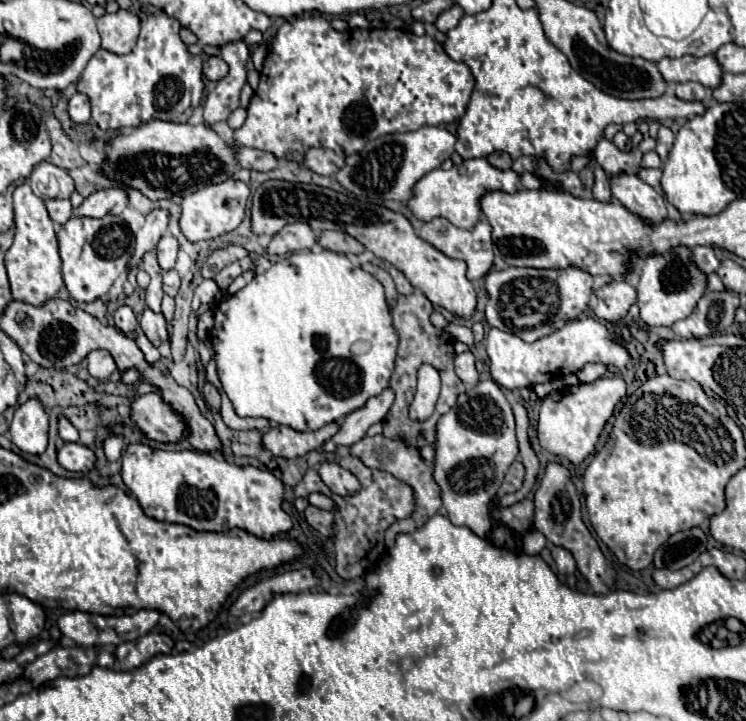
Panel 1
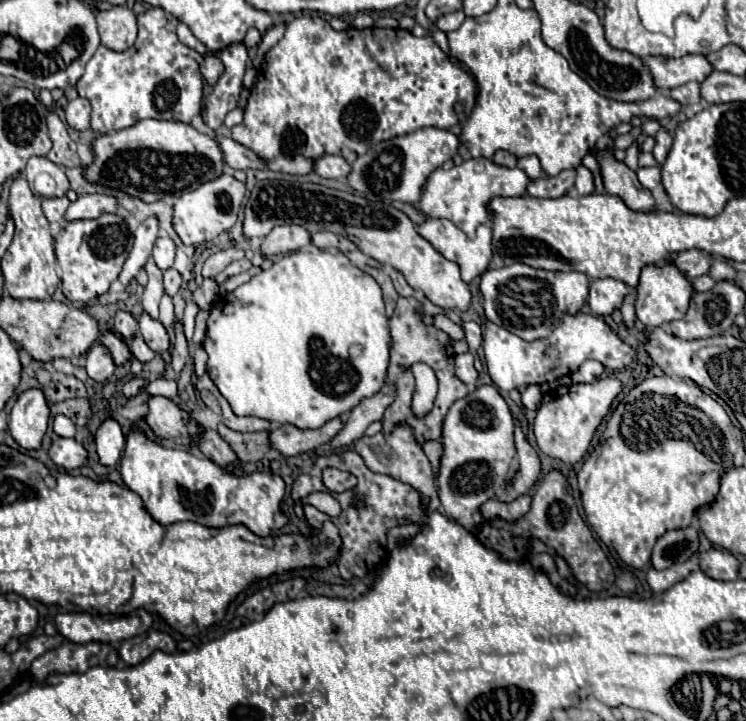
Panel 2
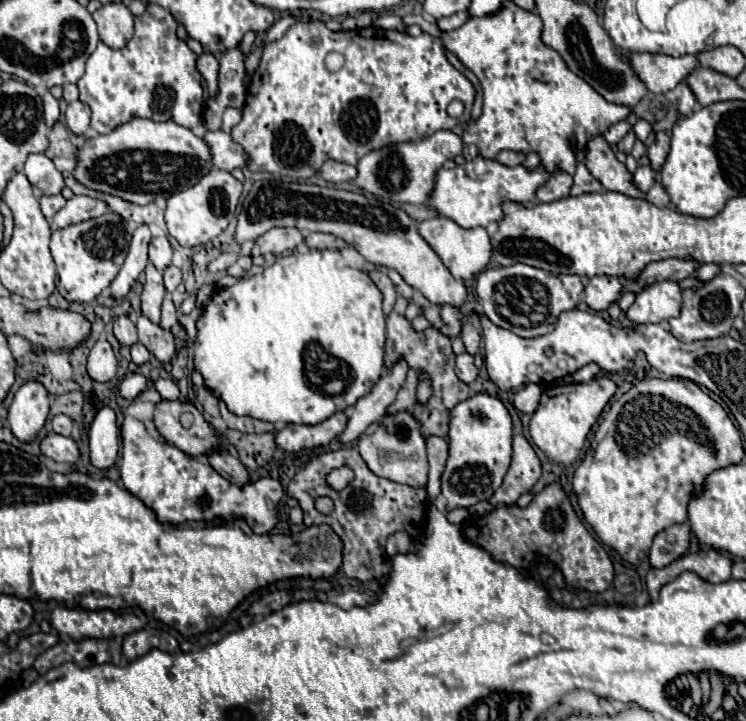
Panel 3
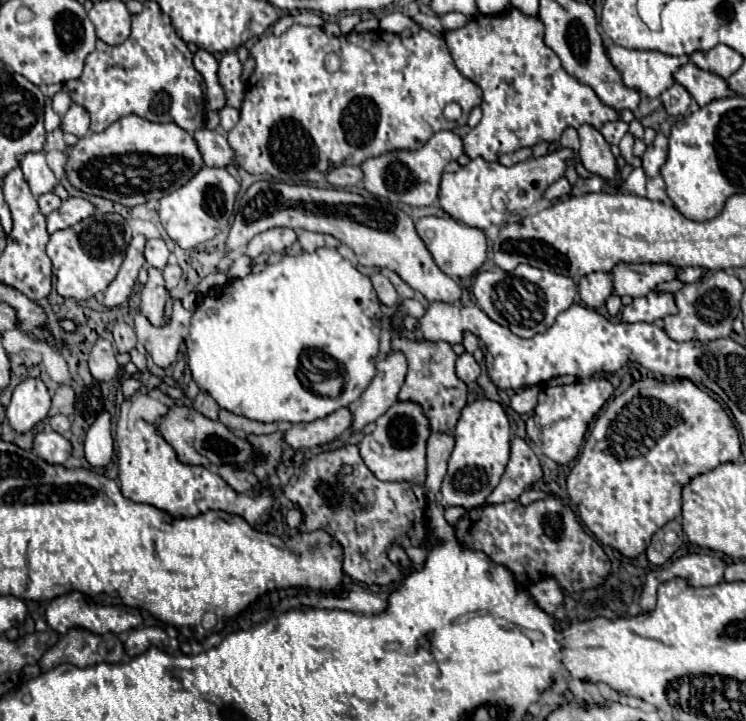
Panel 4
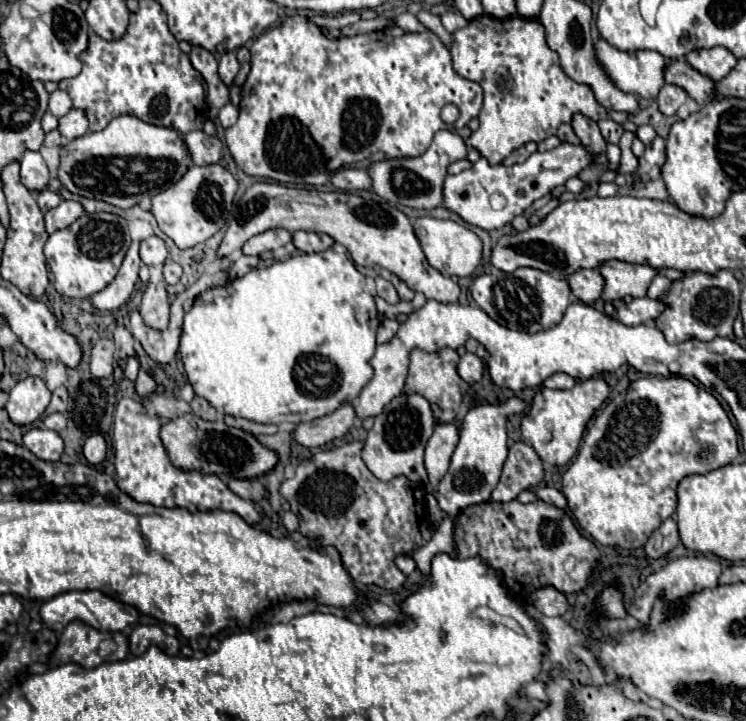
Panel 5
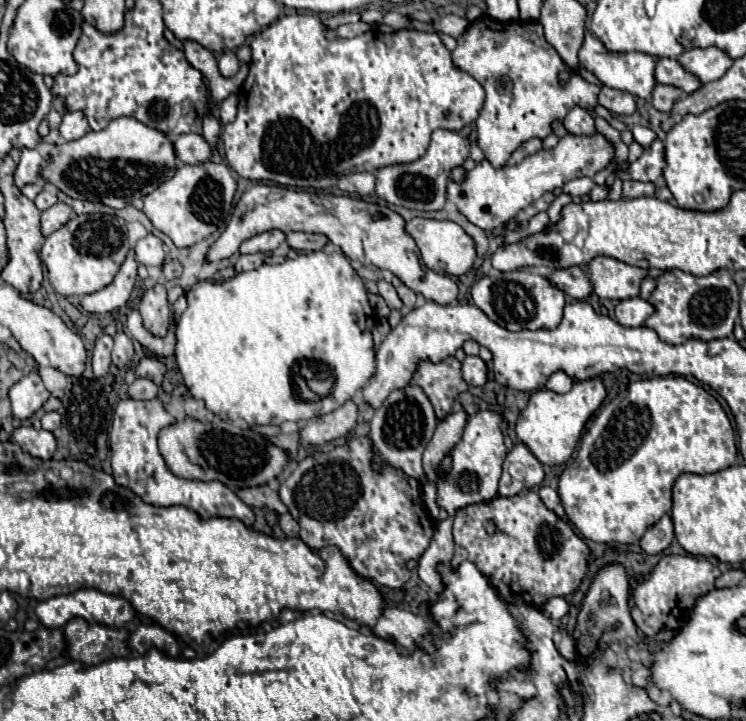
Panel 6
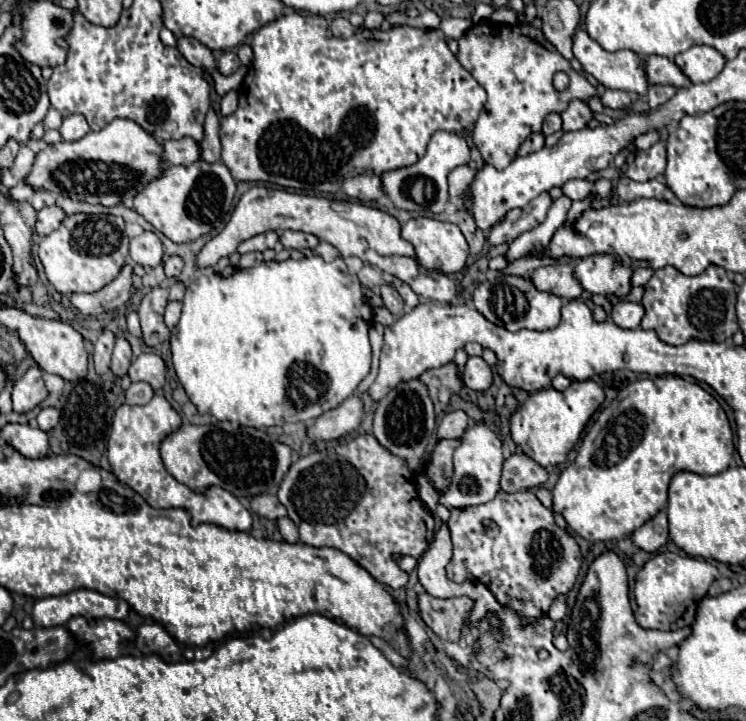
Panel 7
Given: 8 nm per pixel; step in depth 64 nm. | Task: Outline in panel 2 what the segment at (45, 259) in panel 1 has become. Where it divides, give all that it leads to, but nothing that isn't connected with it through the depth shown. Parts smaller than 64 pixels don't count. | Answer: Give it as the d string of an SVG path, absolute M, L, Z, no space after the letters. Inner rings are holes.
M16 178L10 188L8 208L12 220L16 224L16 234L2 258L2 272L4 272L4 288L12 298L18 300L48 300L52 298L54 290L60 284L56 252L54 252L54 238L50 234L50 224L42 212L40 198L32 194L28 182L24 178Z

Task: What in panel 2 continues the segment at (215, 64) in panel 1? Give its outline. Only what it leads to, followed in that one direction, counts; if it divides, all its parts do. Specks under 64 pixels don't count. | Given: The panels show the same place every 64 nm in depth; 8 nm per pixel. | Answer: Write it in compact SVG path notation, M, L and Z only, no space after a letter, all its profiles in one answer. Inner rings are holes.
M208 54L208 56L204 56L204 62L200 64L200 72L208 84L216 84L216 80L224 74L224 64L218 56Z

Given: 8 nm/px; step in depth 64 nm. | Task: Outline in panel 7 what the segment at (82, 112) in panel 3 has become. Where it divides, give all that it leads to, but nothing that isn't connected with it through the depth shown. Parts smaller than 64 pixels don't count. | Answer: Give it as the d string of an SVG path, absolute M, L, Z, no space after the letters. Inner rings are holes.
M72 114L72 116L66 116L62 126L60 126L60 136L66 140L66 142L74 142L74 140L80 140L82 136L86 136L90 132L90 126L88 122L84 120L84 116L80 114Z

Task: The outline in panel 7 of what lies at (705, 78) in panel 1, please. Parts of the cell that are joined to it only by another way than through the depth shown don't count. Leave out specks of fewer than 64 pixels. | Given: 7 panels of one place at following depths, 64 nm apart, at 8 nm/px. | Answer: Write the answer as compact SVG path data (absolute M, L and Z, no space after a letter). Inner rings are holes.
M580 24L578 32L576 32L576 40L574 40L574 56L578 58L578 62L582 64L582 68L594 76L604 88L616 88L616 90L626 90L630 94L638 94L644 96L648 90L648 76L644 76L644 58L636 56L636 52L628 52L628 50L620 50L620 52L604 52L604 48L600 48L600 44L596 44L596 40L592 40L584 28L584 24Z

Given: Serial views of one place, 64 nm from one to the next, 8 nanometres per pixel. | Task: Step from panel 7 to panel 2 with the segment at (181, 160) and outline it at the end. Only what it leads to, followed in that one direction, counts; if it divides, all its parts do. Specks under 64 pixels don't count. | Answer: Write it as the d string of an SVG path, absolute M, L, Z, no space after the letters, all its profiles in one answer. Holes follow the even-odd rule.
M216 138L216 140L220 142L220 148L224 152L224 162L230 168L238 168L238 170L250 170L250 168L264 170L264 168L268 168L264 164L264 160L260 156L256 156L256 152L252 152L250 148L244 148L242 144L234 142L232 138Z

